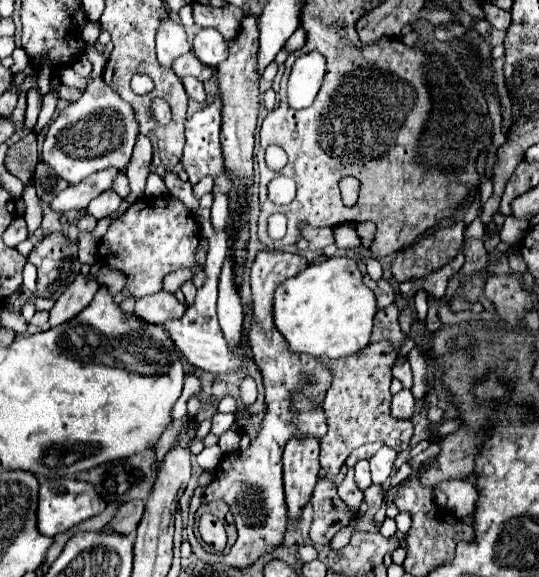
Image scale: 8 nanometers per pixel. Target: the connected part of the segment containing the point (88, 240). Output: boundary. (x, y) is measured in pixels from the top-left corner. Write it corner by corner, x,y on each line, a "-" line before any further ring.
116,212
114,216
110,218
104,218
106,224
98,224
94,228
94,232
90,234
80,234
80,240
78,240
78,254
80,254
80,262
82,264
94,264
96,258
98,258
98,250
96,250
96,242
106,234
108,226
112,220
118,220
122,216
122,212

